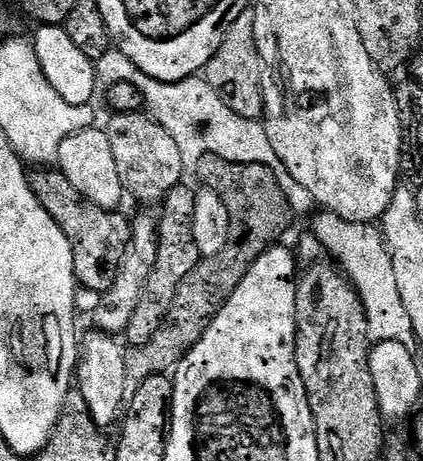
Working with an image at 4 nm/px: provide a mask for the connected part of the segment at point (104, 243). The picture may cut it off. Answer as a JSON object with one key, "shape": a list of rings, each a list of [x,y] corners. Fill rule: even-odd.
{"shape":[[[58,169],[33,170],[29,174],[28,184],[34,197],[38,197],[42,209],[54,217],[58,229],[66,233],[66,241],[70,241],[77,284],[91,291],[108,291],[110,285],[114,285],[116,274],[132,240],[129,216],[120,215],[119,210],[107,211],[94,205],[94,201],[82,197],[82,193],[78,193],[78,189],[74,189],[74,185],[70,185],[70,181],[66,181]]]}

